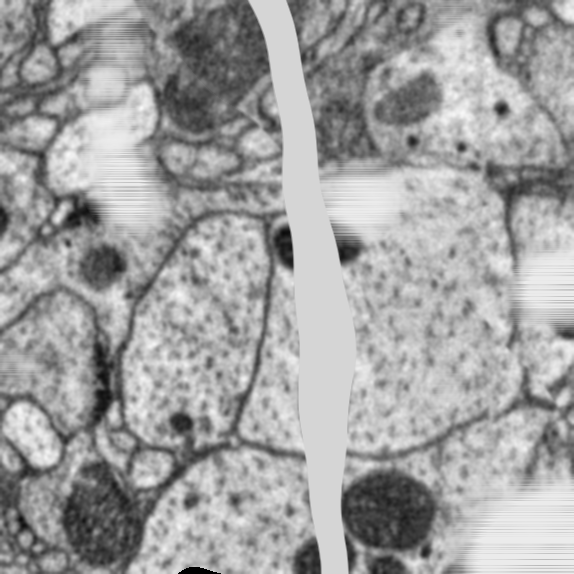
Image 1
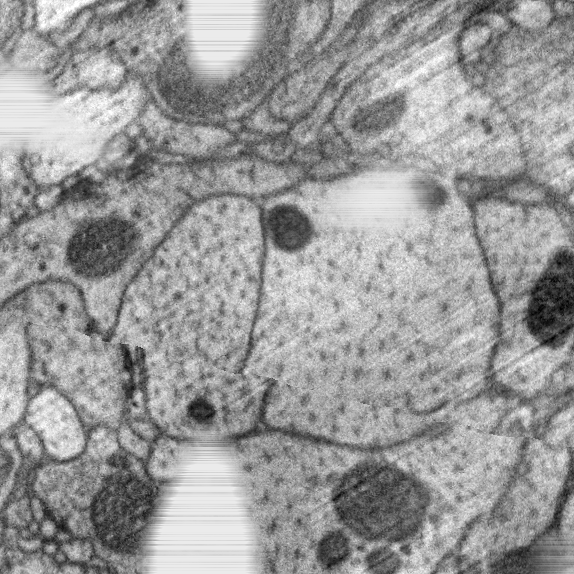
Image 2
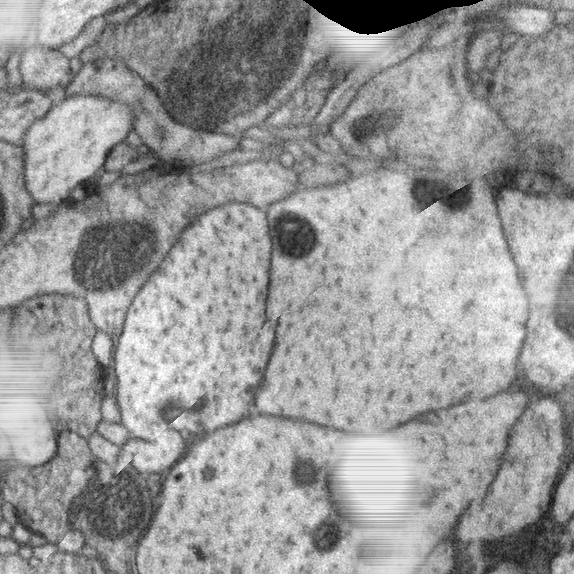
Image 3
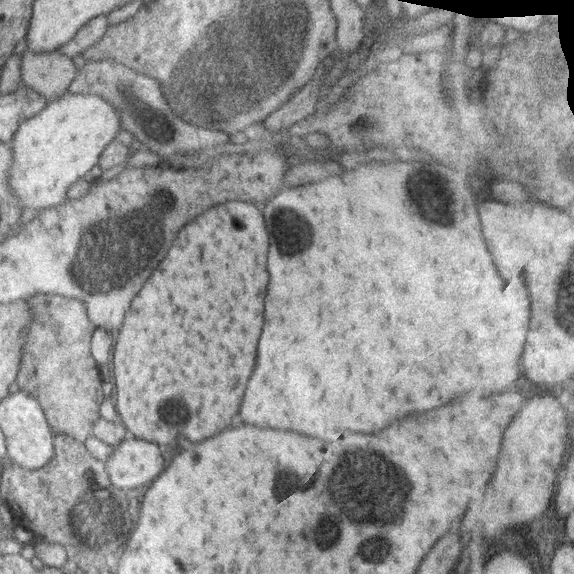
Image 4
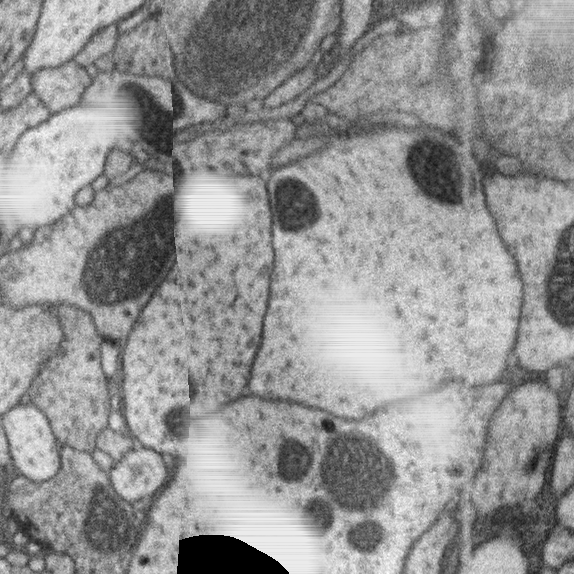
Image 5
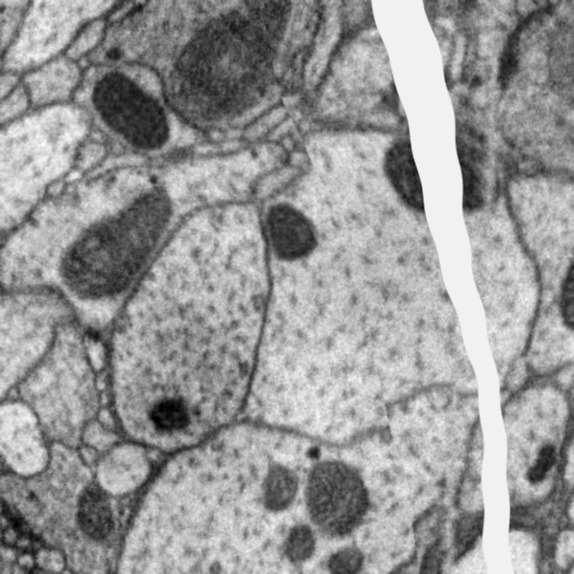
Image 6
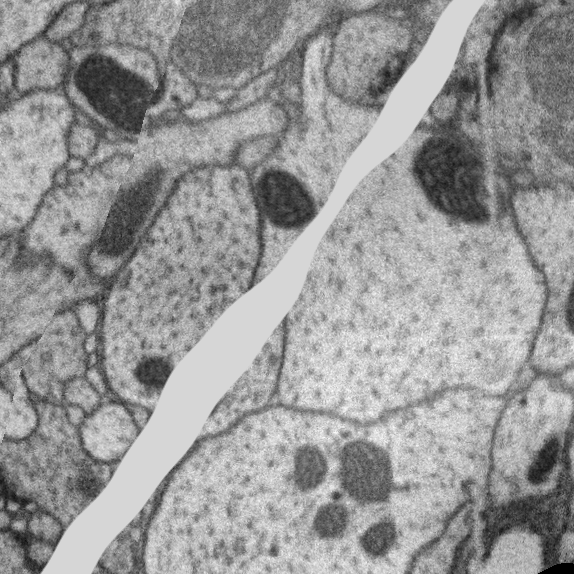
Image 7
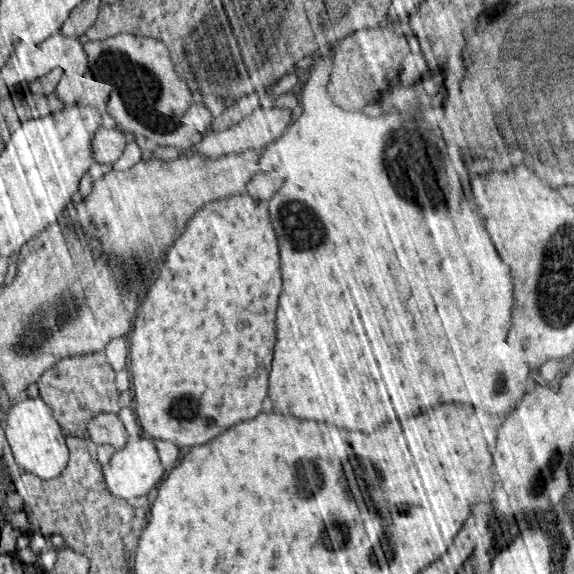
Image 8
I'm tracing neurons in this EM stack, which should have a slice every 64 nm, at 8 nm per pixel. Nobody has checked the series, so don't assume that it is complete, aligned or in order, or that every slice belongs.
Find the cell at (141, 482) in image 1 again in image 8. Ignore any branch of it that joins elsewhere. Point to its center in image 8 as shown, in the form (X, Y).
(135, 471)

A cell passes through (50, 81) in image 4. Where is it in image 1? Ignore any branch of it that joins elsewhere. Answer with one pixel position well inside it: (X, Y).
(41, 65)

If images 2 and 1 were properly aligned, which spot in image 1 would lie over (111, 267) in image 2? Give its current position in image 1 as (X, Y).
(115, 284)

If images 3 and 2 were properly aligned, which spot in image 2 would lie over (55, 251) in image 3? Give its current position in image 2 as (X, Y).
(46, 241)

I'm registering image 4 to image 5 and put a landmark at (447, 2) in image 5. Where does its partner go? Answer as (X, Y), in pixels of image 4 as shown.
(440, 26)

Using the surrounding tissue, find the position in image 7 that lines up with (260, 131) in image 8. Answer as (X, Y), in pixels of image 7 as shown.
(261, 116)

